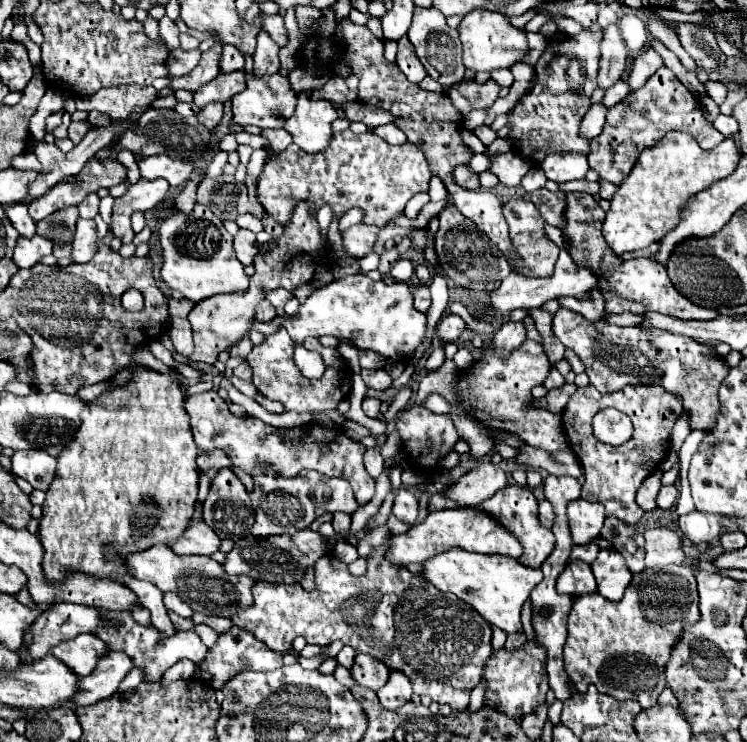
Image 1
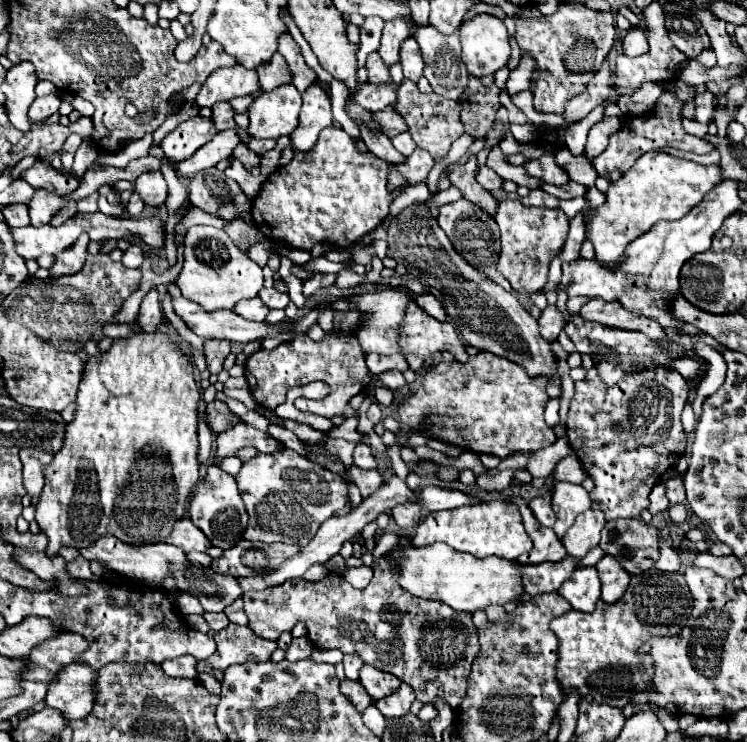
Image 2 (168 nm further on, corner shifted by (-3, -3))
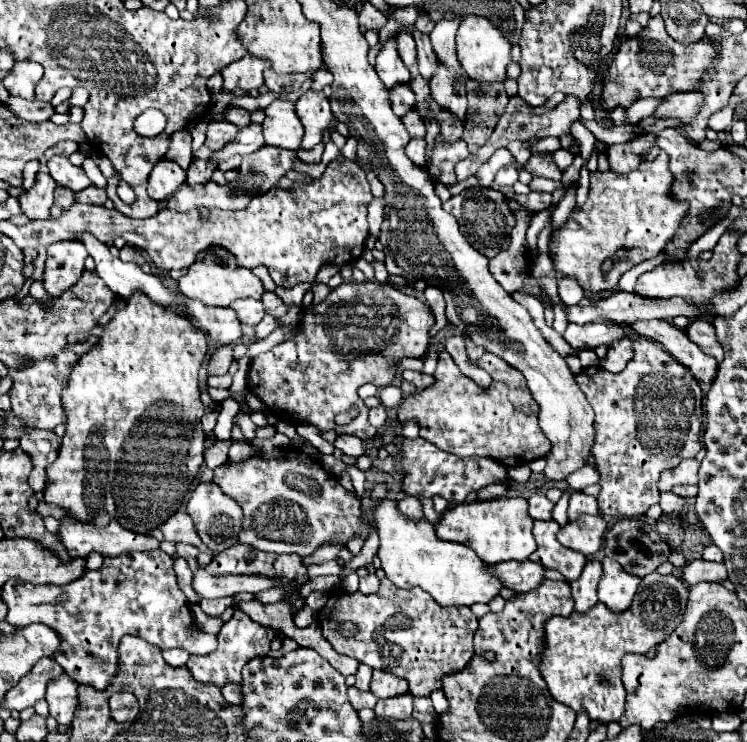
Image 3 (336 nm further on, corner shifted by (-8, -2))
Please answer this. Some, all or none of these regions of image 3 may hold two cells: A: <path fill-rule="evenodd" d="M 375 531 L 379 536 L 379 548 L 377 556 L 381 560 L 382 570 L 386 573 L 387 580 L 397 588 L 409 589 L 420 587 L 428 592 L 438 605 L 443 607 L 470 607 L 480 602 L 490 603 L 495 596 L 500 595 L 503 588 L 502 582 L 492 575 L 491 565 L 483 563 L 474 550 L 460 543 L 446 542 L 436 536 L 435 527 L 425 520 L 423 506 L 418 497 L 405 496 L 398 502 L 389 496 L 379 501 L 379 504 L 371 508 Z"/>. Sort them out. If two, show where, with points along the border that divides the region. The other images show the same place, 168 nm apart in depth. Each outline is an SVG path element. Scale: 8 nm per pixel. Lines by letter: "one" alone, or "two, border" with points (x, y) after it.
A: two, border (397, 502), (397, 508), (406, 517), (415, 520), (424, 519)

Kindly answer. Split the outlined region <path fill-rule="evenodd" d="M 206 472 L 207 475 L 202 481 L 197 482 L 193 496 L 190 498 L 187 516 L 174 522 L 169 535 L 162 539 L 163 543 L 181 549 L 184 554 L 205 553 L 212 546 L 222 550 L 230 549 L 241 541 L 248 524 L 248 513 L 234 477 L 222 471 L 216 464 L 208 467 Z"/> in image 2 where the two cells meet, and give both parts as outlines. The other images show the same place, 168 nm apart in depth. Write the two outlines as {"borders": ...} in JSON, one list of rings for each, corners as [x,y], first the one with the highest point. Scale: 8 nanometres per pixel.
{"borders":[[[[216,464],[208,467],[206,472],[207,475],[203,480],[197,482],[193,496],[190,498],[187,515],[196,527],[205,533],[212,546],[227,550],[241,541],[248,524],[248,513],[234,477],[222,471]]],[[[188,515],[174,522],[172,530],[165,539],[162,539],[162,542],[181,549],[184,554],[189,552],[205,553],[209,547],[212,547],[205,533],[196,527]]]]}

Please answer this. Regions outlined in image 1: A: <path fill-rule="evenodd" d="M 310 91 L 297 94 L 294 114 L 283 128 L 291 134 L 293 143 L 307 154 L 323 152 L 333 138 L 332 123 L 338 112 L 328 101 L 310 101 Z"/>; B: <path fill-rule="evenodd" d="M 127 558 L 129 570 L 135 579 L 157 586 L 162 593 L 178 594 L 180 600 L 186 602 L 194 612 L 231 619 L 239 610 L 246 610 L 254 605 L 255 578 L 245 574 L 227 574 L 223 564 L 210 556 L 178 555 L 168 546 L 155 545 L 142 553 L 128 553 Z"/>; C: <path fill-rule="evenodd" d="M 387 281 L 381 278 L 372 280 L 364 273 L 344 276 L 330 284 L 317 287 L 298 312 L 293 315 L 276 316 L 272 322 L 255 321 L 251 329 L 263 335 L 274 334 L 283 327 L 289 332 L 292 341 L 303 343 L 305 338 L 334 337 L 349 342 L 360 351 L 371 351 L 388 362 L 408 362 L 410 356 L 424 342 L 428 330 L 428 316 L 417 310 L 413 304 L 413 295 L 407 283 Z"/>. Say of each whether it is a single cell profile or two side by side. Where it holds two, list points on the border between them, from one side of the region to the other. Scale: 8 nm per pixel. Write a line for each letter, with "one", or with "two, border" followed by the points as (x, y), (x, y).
A: one
B: one
C: one

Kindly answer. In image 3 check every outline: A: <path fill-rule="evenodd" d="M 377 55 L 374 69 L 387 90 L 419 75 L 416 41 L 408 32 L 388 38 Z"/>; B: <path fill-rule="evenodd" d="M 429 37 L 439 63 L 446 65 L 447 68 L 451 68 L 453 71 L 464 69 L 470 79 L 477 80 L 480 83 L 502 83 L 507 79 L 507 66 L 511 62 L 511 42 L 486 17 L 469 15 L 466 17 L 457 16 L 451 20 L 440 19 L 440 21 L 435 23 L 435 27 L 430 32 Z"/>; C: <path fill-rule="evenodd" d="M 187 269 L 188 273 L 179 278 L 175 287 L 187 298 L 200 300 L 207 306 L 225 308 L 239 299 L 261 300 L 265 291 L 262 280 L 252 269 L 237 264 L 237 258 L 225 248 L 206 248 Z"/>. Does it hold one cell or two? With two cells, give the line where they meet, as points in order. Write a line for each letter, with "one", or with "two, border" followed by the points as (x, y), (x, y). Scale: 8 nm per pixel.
A: two, border (397, 36), (394, 40), (397, 53), (411, 78)
B: two, border (463, 17), (458, 24), (454, 45), (457, 61), (461, 68)
C: one

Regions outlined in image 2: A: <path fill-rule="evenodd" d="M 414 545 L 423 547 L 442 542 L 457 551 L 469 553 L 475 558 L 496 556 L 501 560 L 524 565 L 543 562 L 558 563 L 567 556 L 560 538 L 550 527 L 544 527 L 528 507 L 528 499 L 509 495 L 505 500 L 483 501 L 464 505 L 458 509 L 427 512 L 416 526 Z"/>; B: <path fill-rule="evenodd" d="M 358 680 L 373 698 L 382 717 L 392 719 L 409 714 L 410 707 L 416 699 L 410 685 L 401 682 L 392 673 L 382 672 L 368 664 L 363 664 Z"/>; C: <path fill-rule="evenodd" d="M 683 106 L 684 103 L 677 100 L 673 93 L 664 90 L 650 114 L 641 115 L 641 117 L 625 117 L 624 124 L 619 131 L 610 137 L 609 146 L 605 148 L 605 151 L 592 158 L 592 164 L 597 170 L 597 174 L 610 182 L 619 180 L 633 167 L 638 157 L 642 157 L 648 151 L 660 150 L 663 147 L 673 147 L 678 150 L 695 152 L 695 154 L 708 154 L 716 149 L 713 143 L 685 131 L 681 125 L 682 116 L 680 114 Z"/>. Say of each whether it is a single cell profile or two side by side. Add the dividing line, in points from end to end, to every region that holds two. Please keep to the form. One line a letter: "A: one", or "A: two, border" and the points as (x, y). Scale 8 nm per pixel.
A: two, border (507, 498), (517, 505), (523, 528), (532, 545), (517, 558), (518, 561)
B: two, border (402, 682), (394, 692), (374, 702)
C: one

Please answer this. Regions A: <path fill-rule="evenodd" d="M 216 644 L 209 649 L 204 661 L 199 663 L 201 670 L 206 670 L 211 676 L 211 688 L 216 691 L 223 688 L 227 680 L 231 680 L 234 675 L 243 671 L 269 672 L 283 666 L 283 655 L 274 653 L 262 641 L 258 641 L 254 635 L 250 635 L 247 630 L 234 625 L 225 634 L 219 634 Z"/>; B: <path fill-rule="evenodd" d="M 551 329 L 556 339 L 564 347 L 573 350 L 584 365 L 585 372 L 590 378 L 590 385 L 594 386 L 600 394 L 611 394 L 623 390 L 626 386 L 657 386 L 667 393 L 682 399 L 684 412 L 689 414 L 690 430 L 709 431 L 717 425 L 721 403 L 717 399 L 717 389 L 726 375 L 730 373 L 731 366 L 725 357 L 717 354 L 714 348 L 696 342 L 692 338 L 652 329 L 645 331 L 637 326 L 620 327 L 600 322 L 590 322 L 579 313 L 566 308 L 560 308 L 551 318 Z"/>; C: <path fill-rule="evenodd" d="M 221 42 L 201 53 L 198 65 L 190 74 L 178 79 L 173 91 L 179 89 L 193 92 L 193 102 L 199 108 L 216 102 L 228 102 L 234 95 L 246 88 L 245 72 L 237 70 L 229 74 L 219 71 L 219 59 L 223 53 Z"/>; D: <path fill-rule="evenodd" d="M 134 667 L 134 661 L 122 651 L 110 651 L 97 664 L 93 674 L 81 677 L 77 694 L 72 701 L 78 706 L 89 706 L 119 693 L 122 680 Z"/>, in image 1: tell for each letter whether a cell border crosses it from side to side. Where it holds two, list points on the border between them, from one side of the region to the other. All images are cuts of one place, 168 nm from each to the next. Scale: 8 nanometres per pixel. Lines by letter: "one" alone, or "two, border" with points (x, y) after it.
A: one
B: one
C: two, border (221, 73), (218, 73), (193, 92)
D: one

